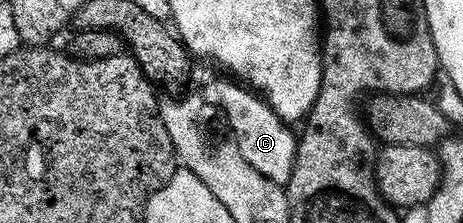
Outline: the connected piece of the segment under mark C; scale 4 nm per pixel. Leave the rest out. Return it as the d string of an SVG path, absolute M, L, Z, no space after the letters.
M232 78L227 79L210 81L204 88L205 98L210 103L217 104L228 115L228 124L232 127L231 135L238 144L242 158L274 183L287 185L298 147L297 133L288 129L291 127L276 115L263 98L249 91L243 83Z

